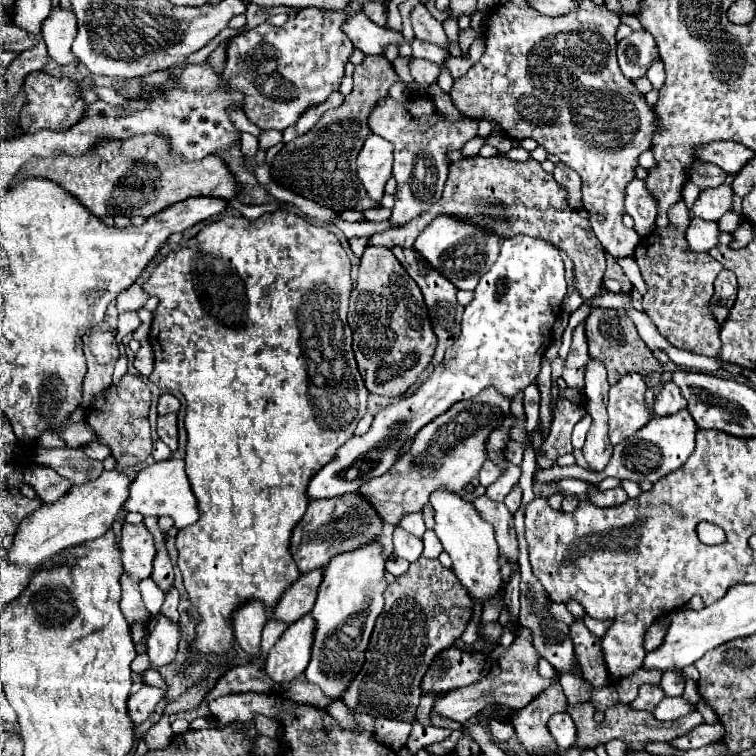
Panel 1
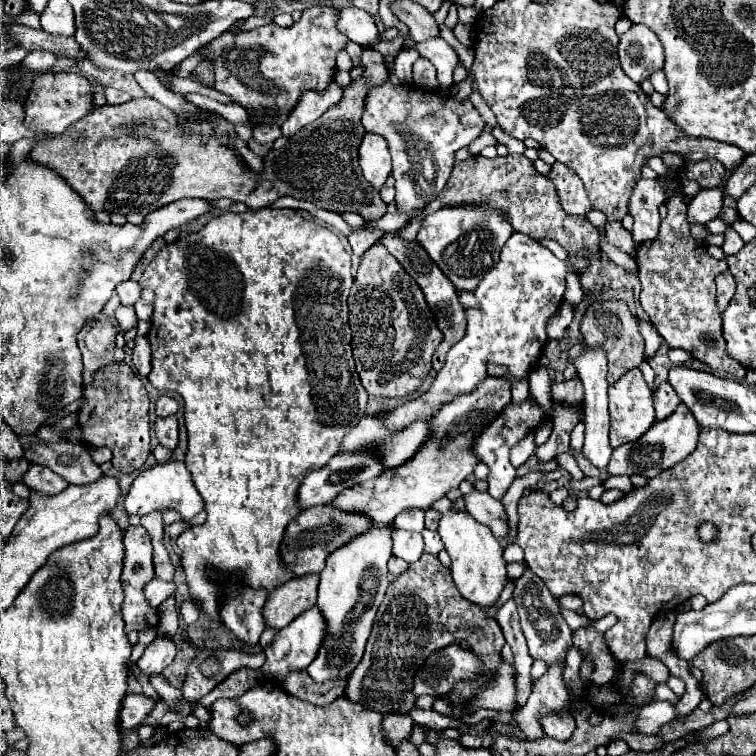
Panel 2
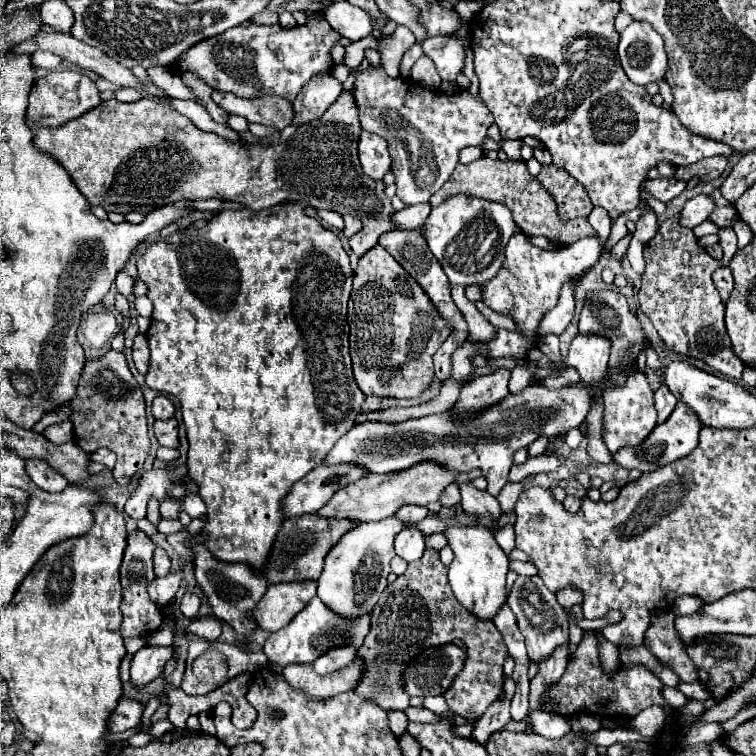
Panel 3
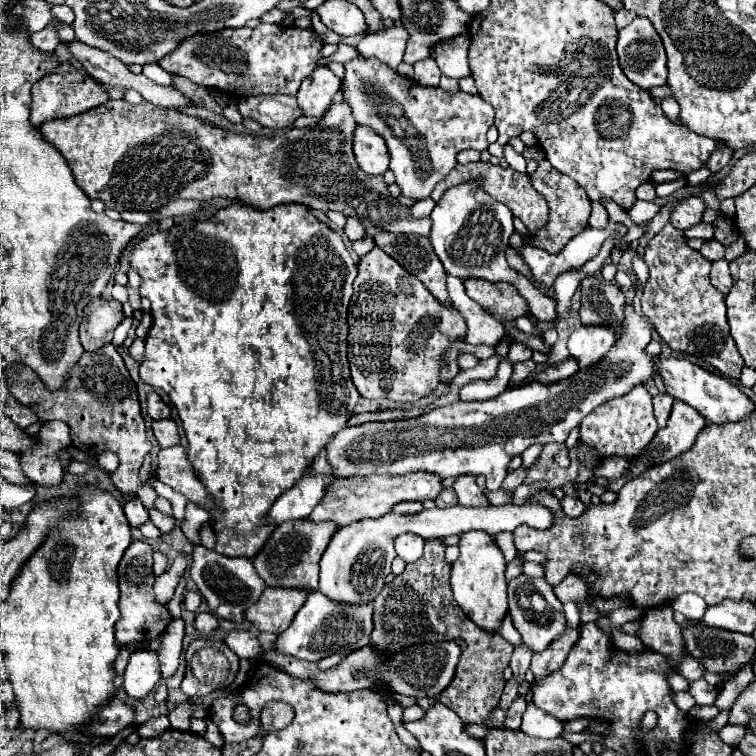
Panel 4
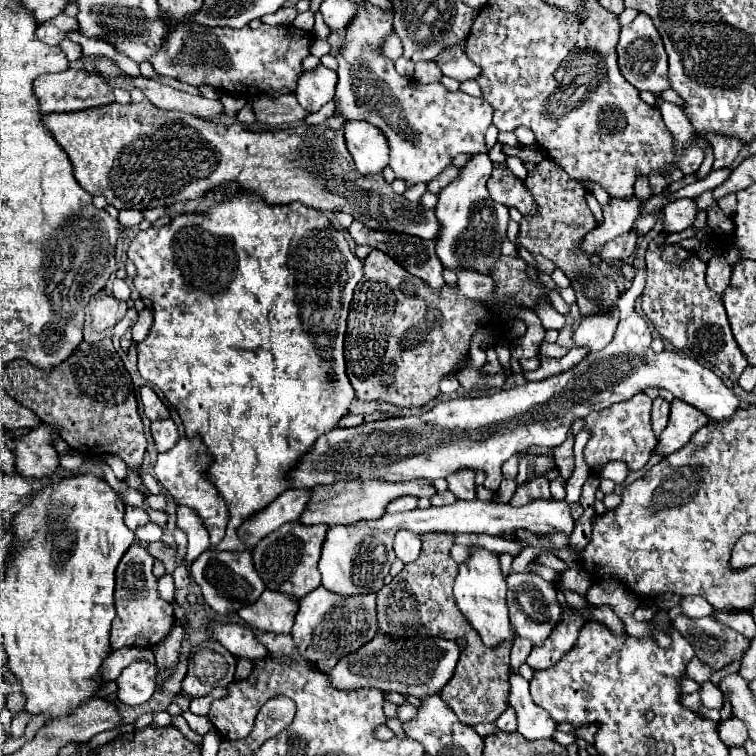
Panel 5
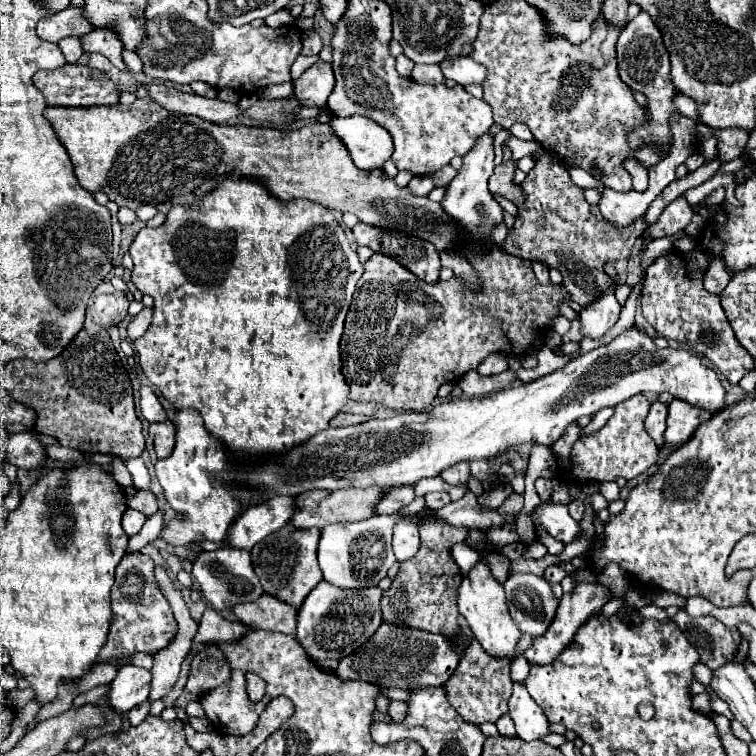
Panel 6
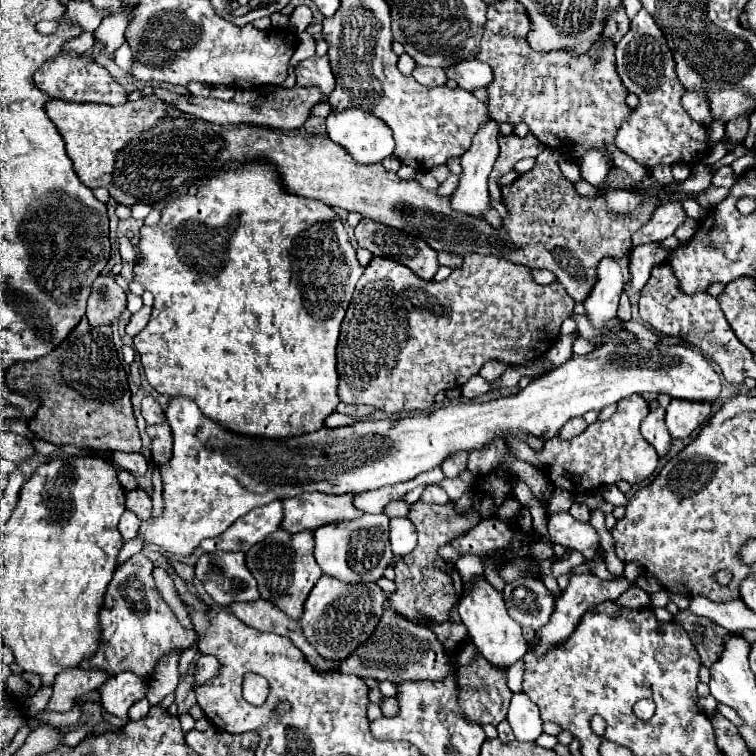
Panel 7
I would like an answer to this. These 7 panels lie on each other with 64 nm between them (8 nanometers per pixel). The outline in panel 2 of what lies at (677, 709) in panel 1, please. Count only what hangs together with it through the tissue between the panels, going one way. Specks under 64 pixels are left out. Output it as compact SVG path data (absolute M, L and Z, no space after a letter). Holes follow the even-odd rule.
M662 702L662 704L648 704L644 708L640 708L638 712L638 720L636 720L636 730L640 734L646 736L654 736L658 734L662 728L662 724L672 722L676 718L674 706L670 702Z

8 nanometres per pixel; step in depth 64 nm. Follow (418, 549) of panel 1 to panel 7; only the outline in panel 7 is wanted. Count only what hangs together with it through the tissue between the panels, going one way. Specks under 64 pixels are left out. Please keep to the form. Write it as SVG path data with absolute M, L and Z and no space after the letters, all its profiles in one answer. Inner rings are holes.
M390 518L392 552L406 556L416 548L416 528L408 518Z

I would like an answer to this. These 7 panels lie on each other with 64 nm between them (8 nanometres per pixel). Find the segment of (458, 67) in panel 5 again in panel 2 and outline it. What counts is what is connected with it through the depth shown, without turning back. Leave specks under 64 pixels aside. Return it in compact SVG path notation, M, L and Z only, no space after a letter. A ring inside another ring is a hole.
M440 36L430 38L426 42L416 44L420 56L428 58L434 66L436 66L437 79L442 86L450 86L452 84L452 74L456 70L456 66L460 64L460 58L456 54L456 50L444 42Z

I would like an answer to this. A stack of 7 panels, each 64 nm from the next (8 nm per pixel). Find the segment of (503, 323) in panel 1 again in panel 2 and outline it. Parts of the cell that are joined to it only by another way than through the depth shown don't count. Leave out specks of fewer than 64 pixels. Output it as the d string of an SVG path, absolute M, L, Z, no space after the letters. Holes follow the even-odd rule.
M514 232L502 248L500 262L482 278L482 282L474 290L480 302L480 310L466 310L466 336L450 348L446 364L438 372L432 388L422 398L402 404L380 420L388 428L402 428L406 424L412 424L414 420L430 420L454 396L472 392L486 378L486 362L504 364L508 368L510 382L514 378L526 378L536 366L544 344L548 342L546 322L564 300L568 270L580 274L590 264L588 258L588 248L582 248L568 254L568 262L562 262L530 236ZM334 456L326 466L306 474L298 488L298 506L302 510L330 504L334 496L354 484L382 474L382 464L374 456Z

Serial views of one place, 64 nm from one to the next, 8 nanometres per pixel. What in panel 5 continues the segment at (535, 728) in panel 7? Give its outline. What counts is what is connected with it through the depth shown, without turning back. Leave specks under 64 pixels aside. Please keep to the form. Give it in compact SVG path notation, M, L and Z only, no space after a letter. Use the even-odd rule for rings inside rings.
M510 672L509 681L512 684L512 690L510 690L508 704L516 712L518 732L526 740L550 738L556 732L556 722L550 720L550 714L546 710L538 708L532 702L532 696L528 692L528 680L524 680L522 676Z

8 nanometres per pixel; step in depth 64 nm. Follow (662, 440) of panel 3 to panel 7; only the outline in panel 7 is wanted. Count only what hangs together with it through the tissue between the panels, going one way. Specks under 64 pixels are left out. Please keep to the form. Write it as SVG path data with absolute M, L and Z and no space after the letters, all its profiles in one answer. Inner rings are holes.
M672 398L666 408L666 424L672 438L688 438L710 416L710 410L710 402Z

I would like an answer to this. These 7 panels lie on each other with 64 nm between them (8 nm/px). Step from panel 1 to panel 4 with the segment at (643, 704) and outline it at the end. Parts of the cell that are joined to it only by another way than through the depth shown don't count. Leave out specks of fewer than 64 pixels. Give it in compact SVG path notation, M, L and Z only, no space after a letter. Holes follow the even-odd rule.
M674 692L672 696L674 696L674 702L676 702L676 706L678 706L680 710L684 710L684 712L688 712L692 706L696 706L694 698L692 698L688 692Z

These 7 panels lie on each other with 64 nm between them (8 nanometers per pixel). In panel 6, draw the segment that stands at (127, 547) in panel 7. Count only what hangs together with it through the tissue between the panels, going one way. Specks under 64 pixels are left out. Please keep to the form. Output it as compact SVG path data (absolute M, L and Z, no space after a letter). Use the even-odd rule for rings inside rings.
M158 508L158 512L154 512L154 514L146 520L146 524L142 526L142 530L140 530L136 536L130 538L128 548L126 548L126 554L132 554L132 552L140 550L142 546L150 544L152 540L156 540L158 534L160 534L160 530L162 530L162 524L164 524L164 510Z

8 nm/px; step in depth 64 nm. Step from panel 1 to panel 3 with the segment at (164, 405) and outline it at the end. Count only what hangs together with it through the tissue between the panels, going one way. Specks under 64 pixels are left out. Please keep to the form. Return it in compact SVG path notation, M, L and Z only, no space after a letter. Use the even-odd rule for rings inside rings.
M156 396L152 402L152 416L156 420L168 420L174 416L174 404L166 396Z

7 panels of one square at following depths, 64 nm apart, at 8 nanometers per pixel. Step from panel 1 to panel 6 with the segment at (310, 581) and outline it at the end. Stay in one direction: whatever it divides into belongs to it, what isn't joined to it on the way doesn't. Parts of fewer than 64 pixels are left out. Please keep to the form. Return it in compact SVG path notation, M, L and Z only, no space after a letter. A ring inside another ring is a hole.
M264 594L256 602L244 602L232 608L238 620L254 630L270 630L282 634L296 634L296 610L288 604Z

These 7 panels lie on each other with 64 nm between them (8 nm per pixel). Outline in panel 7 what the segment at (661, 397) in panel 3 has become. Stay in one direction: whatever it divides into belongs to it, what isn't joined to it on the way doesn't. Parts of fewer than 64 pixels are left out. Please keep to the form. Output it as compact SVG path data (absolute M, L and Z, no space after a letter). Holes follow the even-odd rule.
M664 408L652 410L642 422L642 436L650 446L654 446L658 458L664 458L672 448L672 436L664 424Z

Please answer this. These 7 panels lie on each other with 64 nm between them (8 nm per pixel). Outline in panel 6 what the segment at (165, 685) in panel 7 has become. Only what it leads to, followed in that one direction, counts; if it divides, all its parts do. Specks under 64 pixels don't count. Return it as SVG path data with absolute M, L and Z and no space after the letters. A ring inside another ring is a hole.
M156 566L154 574L156 574L156 580L158 580L162 594L166 596L166 600L172 606L174 618L178 622L178 636L174 638L174 642L168 648L164 648L162 652L158 652L154 656L154 666L150 670L152 672L152 692L148 696L150 702L164 698L174 688L174 684L178 680L180 664L186 658L190 644L192 644L192 638L198 630L196 620L190 616L180 592L176 592L176 588L174 588L170 576L166 574L166 570Z

